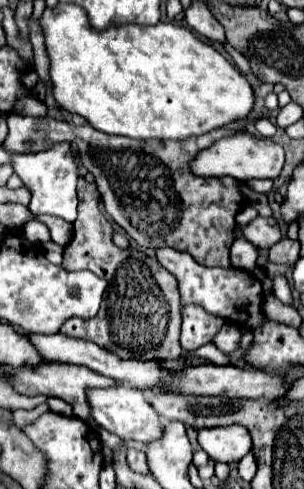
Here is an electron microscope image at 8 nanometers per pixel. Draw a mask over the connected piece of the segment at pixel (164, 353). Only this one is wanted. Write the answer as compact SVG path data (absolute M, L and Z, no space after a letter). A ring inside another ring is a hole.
M80 179L78 181L78 197L80 197L78 219L72 223L74 235L64 249L62 267L66 271L88 269L96 277L106 279L108 289L104 293L106 301L102 303L104 307L100 309L100 315L96 315L92 319L72 317L66 321L66 325L60 331L68 333L70 337L90 339L90 341L98 343L100 347L112 351L120 359L132 359L134 357L140 361L148 361L148 359L176 359L176 357L180 357L180 343L178 343L178 337L180 337L180 293L178 293L176 277L172 273L168 273L158 263L156 257L148 257L146 253L136 251L136 249L120 249L112 243L112 225L100 213L100 193L98 193L94 183L86 183L84 179Z

